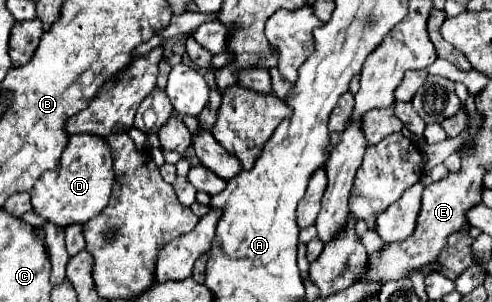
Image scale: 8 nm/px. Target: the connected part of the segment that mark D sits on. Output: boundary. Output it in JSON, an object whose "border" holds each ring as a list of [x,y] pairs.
{"border":[[[73,135],[61,155],[57,169],[49,175],[41,175],[35,183],[31,191],[31,205],[39,217],[59,227],[87,223],[107,205],[113,181],[113,161],[107,143],[95,135]]]}

